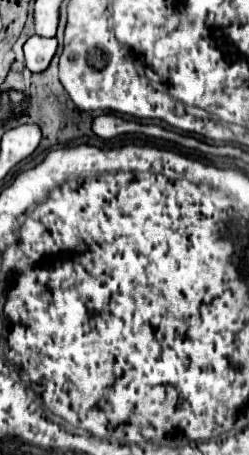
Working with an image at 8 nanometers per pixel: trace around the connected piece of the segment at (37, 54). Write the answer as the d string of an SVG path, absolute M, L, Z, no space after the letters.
M35 34L25 42L23 50L27 68L31 72L43 72L57 52L57 38L39 38Z

